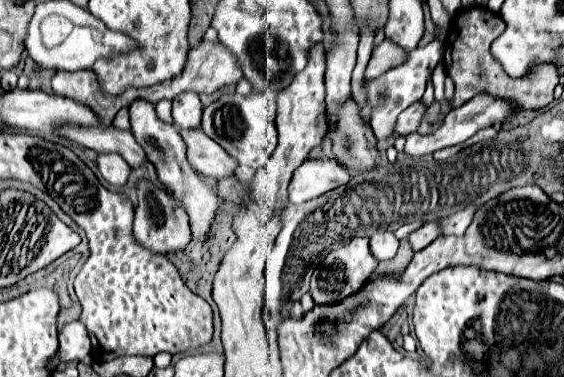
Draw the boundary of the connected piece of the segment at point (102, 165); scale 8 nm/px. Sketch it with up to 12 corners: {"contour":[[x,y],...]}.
{"contour":[[119,153],[97,155],[101,175],[111,185],[125,185],[129,163]]}

